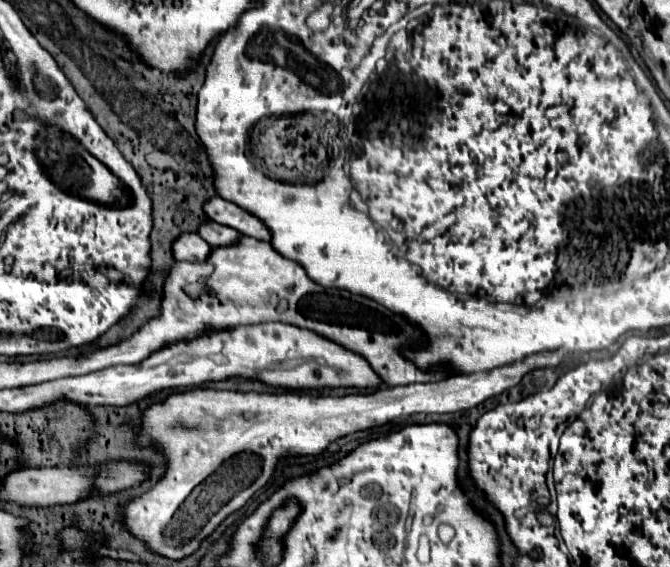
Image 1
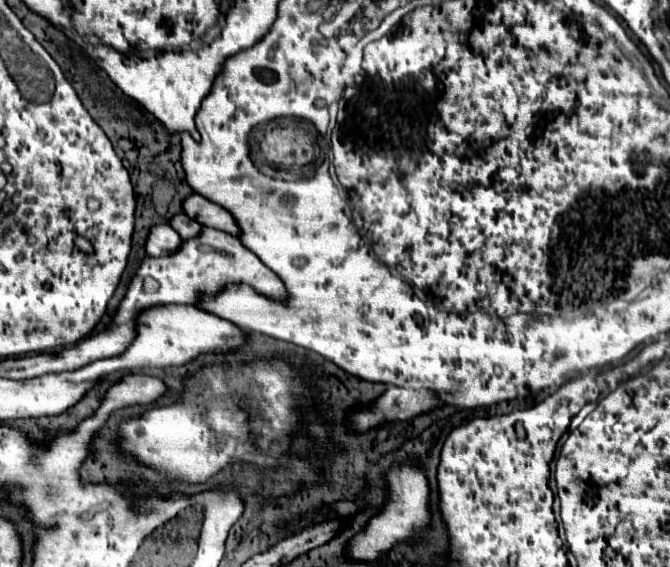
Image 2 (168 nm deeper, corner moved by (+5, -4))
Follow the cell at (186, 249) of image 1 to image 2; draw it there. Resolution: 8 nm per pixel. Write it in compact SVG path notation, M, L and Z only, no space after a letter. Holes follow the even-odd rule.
M154 226L146 242L146 252L148 256L168 256L180 246L182 246L182 238L178 236L178 232L174 232L172 226L158 226L158 228Z

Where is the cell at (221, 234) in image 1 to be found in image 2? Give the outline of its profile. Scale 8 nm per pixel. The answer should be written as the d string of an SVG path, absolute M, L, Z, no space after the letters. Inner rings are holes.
M186 214L174 216L172 222L170 222L170 226L172 226L184 240L190 240L190 238L198 236L198 232L202 232L202 226L200 226L196 220L192 220L190 216L186 216Z

